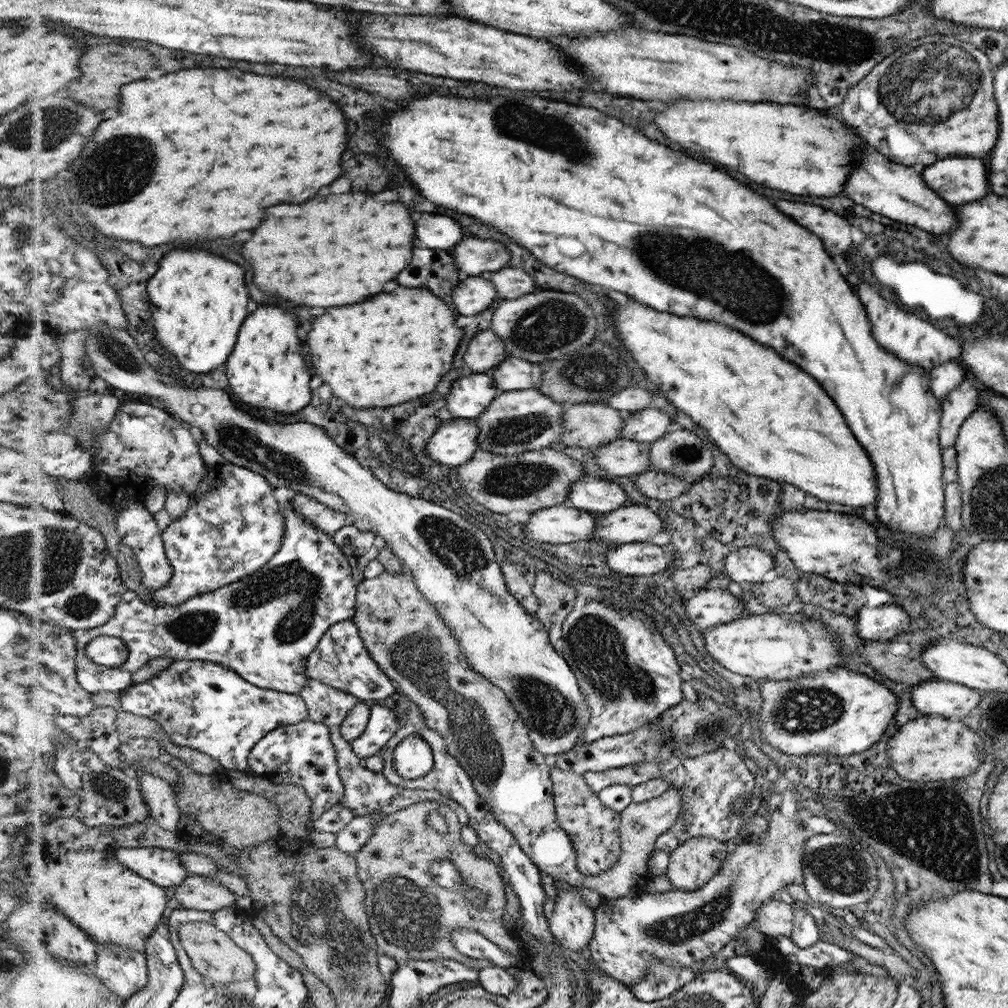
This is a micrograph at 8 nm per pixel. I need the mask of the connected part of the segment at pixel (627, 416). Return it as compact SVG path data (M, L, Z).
M654 407L623 414L625 428L622 437L634 439L645 445L675 429L668 414Z

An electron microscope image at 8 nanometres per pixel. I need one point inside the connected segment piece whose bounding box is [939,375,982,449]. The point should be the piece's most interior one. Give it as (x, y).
(957, 405)

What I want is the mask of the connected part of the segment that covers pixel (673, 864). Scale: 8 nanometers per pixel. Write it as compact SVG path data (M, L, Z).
M695 836L669 854L664 873L674 890L702 889L723 865L728 856L727 844L709 836Z

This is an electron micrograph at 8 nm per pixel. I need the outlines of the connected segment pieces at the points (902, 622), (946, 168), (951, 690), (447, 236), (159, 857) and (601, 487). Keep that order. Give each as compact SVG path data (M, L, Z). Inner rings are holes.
M887 603L878 607L863 606L854 618L858 636L867 642L890 641L908 632L911 622L902 606Z
M952 154L924 168L922 177L953 206L979 201L988 194L986 166L978 158Z
M926 680L912 688L912 702L921 715L936 715L949 719L951 716L968 720L982 698L982 692L976 689L945 680Z
M422 214L422 218L416 220L416 240L420 246L452 250L462 239L462 225L448 216Z
M160 847L120 848L118 857L128 868L152 879L161 887L184 884L191 877L188 867L183 864L181 852Z
M587 474L572 486L568 502L564 502L595 516L613 512L627 503L626 493L618 484Z

